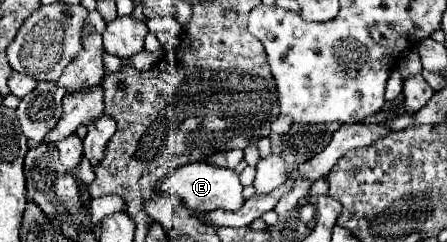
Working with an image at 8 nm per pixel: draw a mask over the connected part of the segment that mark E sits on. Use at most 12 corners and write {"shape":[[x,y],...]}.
{"shape":[[177,167],[161,189],[195,213],[237,211],[245,201],[233,169]]}

